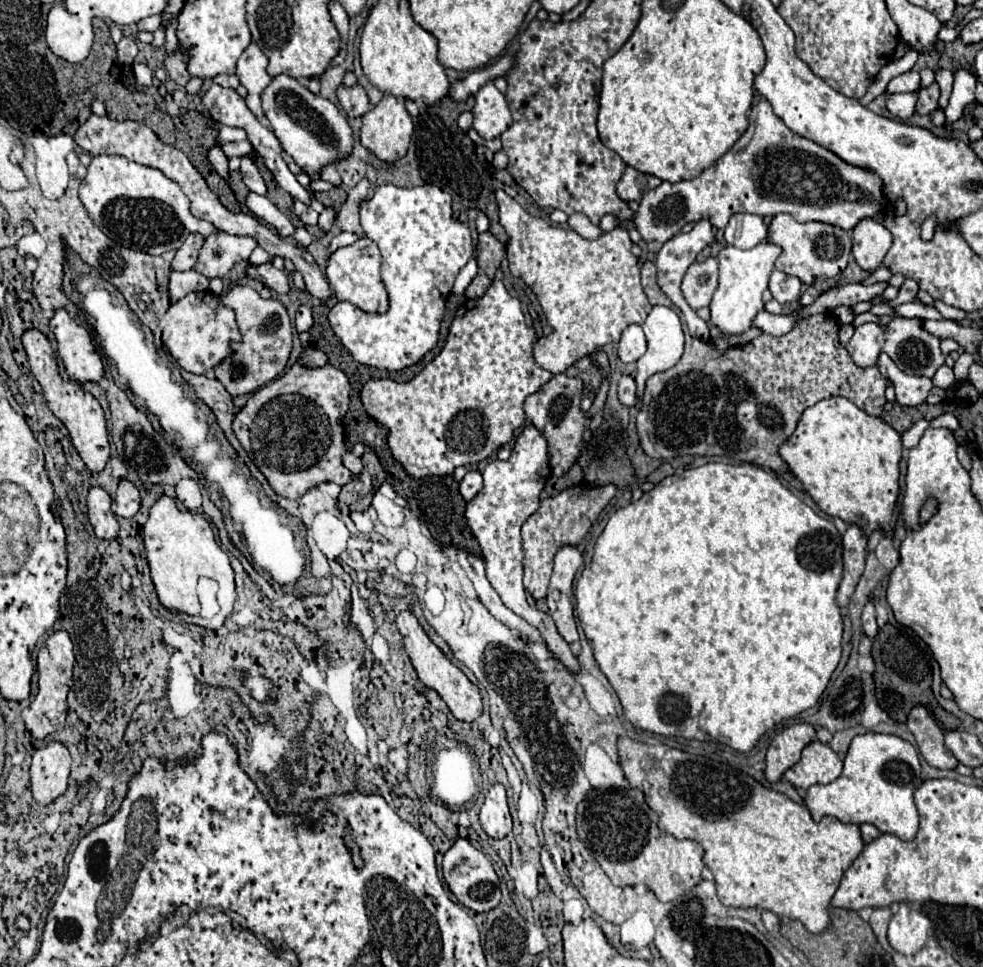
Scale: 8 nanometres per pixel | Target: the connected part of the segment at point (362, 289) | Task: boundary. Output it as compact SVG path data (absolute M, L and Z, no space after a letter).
M359 238L355 244L339 248L327 258L325 274L337 300L347 300L365 312L387 312L389 298L381 282L379 268L381 268L381 254L377 244L369 238Z

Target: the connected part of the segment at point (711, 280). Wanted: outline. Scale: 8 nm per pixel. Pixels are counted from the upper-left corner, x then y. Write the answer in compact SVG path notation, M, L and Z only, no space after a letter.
M711 256L703 262L693 262L681 282L681 292L693 310L709 306L715 288L717 288L717 260Z

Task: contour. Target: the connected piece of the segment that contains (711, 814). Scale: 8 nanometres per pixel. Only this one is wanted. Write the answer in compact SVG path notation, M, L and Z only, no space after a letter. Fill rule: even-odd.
M621 736L617 740L617 752L619 766L623 768L627 782L641 790L649 808L657 812L659 828L679 840L691 838L703 846L703 862L713 872L721 904L735 908L771 910L777 916L799 920L813 934L819 934L829 926L827 910L831 898L839 888L841 876L865 846L859 826L843 824L833 816L825 816L817 824L803 804L797 804L785 794L761 786L741 770L687 754L665 744L647 746ZM645 756L655 758L655 766L651 770L641 768L641 758Z

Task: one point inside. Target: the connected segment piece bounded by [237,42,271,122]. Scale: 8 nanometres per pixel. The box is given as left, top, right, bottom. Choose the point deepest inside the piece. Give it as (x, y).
(251, 72)

